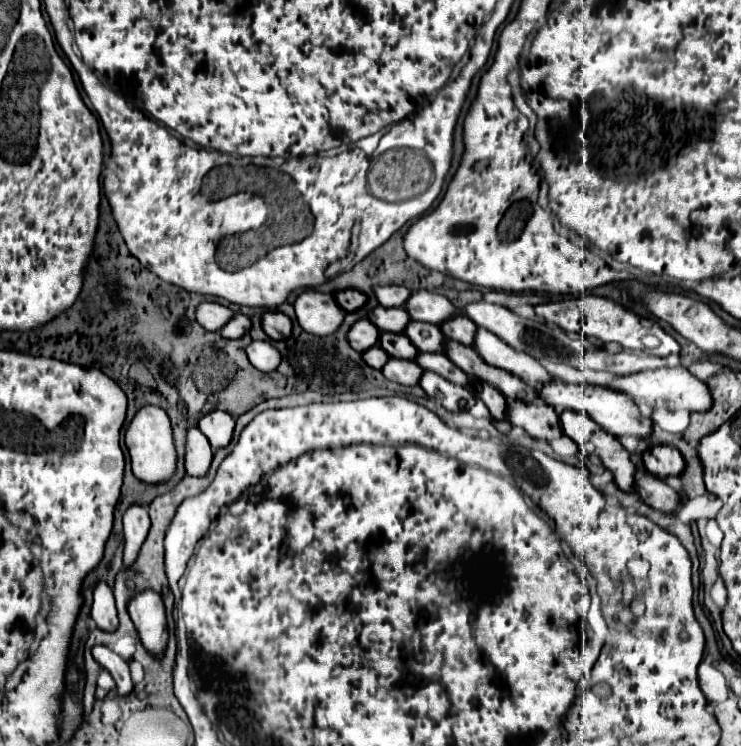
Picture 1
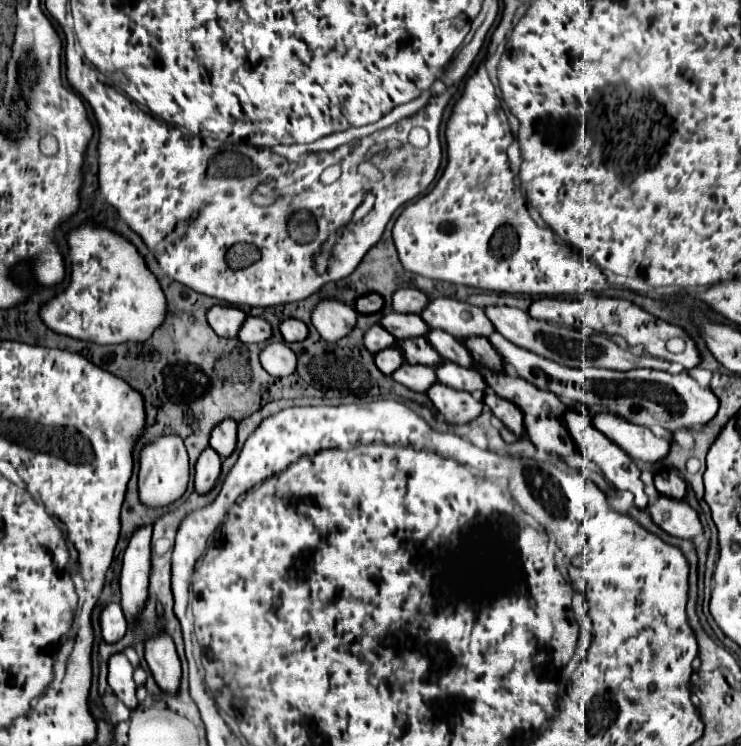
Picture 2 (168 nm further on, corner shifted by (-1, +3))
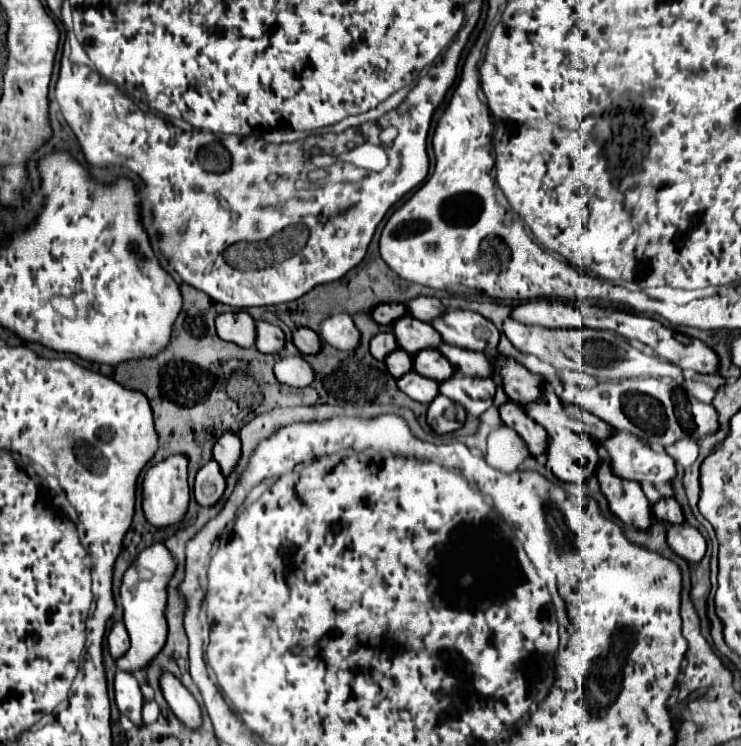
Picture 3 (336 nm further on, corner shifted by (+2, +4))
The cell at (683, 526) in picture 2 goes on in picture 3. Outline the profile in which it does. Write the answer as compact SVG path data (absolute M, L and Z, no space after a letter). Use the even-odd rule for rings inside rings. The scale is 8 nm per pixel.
M687 522L667 526L667 544L687 562L699 562L707 550L701 532L695 526L689 526Z

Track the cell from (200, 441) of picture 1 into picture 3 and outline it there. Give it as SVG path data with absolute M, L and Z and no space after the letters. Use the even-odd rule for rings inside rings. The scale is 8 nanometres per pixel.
M209 460L195 478L195 500L201 506L215 504L225 490L225 476L215 460Z

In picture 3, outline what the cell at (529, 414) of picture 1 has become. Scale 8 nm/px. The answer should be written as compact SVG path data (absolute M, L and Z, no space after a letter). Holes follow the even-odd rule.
M569 428L547 432L547 466L563 482L583 484L599 464L597 444Z

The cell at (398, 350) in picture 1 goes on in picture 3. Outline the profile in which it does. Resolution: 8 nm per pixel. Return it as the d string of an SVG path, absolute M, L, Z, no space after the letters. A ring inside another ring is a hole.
M425 348L417 352L413 356L413 370L437 382L441 382L441 378L449 378L449 374L455 372L453 366L449 366L449 360L437 348Z

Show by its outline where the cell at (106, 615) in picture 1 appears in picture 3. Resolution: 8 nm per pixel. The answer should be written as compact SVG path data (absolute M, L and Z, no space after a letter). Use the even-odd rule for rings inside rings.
M115 622L111 626L111 632L107 636L107 644L109 644L109 652L113 658L119 658L123 654L123 650L129 648L129 634L127 634L123 622Z

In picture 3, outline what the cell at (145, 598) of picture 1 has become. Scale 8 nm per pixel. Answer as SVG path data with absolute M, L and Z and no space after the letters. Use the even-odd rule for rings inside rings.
M165 670L159 676L159 686L161 686L161 692L163 692L169 708L173 710L173 714L181 722L185 722L189 728L197 728L201 724L199 704L189 694L189 690L179 682L179 678L175 678L171 672Z

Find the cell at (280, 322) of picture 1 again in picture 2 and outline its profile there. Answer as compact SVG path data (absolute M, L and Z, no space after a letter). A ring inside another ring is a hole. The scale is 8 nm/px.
M286 319L286 321L282 321L280 331L282 331L282 335L284 335L284 339L286 339L288 343L302 341L304 337L308 337L308 327L306 327L306 323L302 323L302 321L298 321L298 319Z

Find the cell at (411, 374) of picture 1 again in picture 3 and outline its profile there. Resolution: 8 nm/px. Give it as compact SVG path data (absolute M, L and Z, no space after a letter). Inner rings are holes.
M409 370L407 374L403 374L399 380L397 380L397 386L401 392L405 392L409 398L417 400L417 402L423 402L423 404L429 404L437 394L437 382L433 382L431 378L423 378L421 374L417 374L415 370Z

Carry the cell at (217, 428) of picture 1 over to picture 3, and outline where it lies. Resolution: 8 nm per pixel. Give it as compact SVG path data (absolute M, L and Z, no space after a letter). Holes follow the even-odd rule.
M225 432L213 446L213 458L219 462L221 472L225 476L235 468L239 454L241 454L241 442L235 432Z

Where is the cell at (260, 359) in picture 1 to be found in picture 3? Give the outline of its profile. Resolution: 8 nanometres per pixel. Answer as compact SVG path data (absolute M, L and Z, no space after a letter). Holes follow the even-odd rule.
M283 356L275 360L273 374L279 382L293 388L303 388L313 382L313 368L301 356Z

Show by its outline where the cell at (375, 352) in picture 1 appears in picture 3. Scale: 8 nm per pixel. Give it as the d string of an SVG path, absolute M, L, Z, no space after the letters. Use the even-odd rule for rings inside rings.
M397 348L385 358L385 366L393 374L393 378L401 378L401 374L405 374L413 368L413 362L411 362L411 356L405 354L405 350Z

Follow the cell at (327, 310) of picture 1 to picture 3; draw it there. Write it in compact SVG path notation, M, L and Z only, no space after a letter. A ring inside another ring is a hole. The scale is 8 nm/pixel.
M333 314L321 322L321 338L339 350L353 350L359 342L359 332L349 314Z

